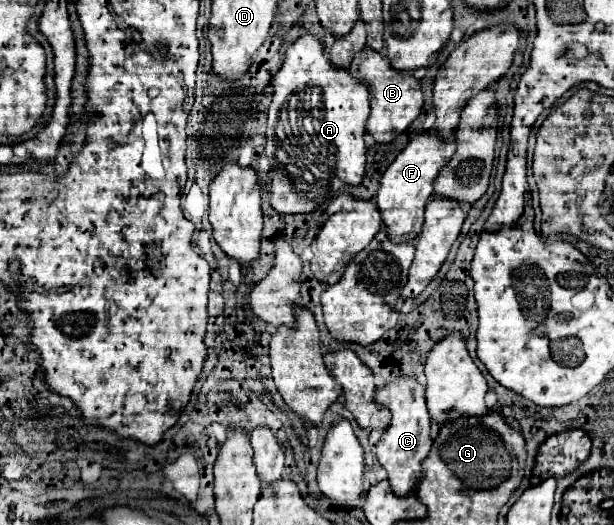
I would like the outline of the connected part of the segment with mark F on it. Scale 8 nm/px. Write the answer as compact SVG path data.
M424 131L416 133L408 145L398 153L398 157L390 163L390 167L384 171L380 179L380 189L376 195L376 207L382 213L384 225L388 229L388 237L394 243L414 239L424 223L424 207L428 199L432 197L432 187L438 171L448 163L448 159L456 151L456 139L454 137L440 137L436 131Z

